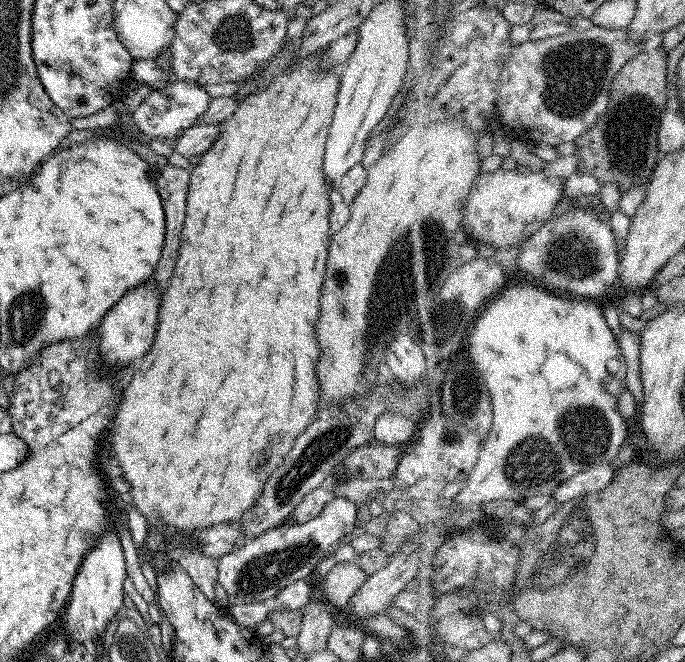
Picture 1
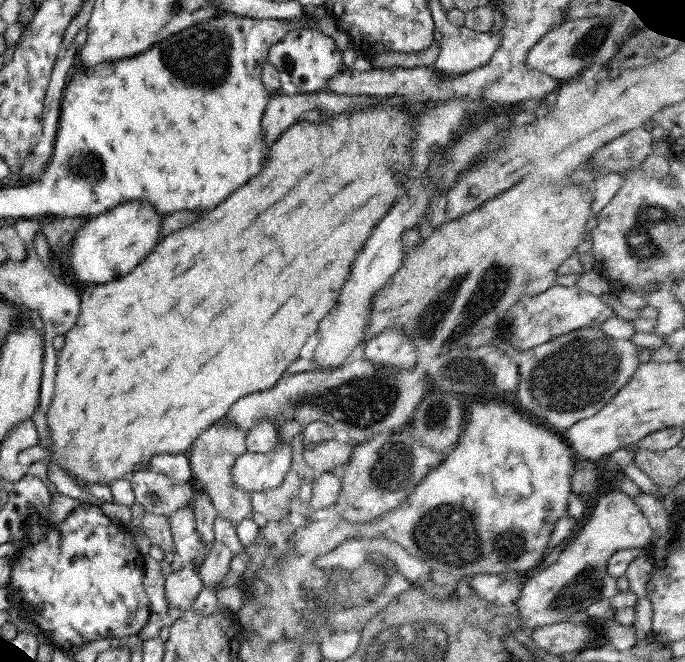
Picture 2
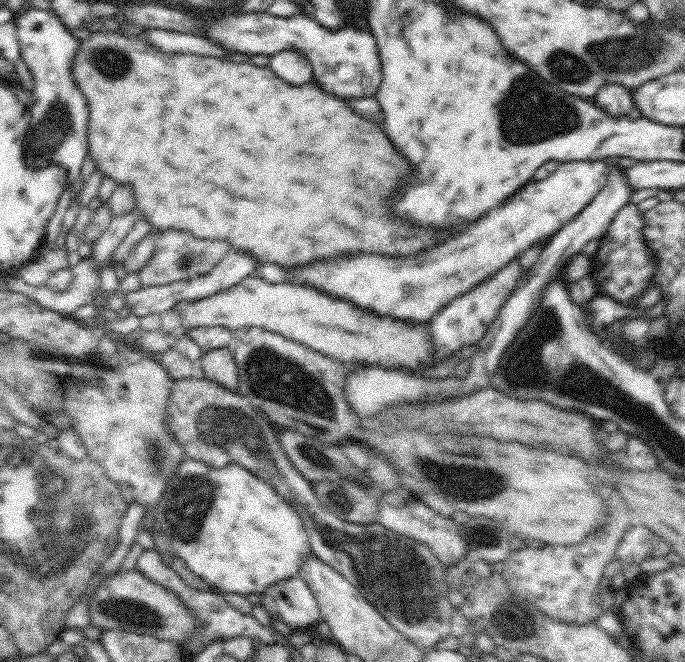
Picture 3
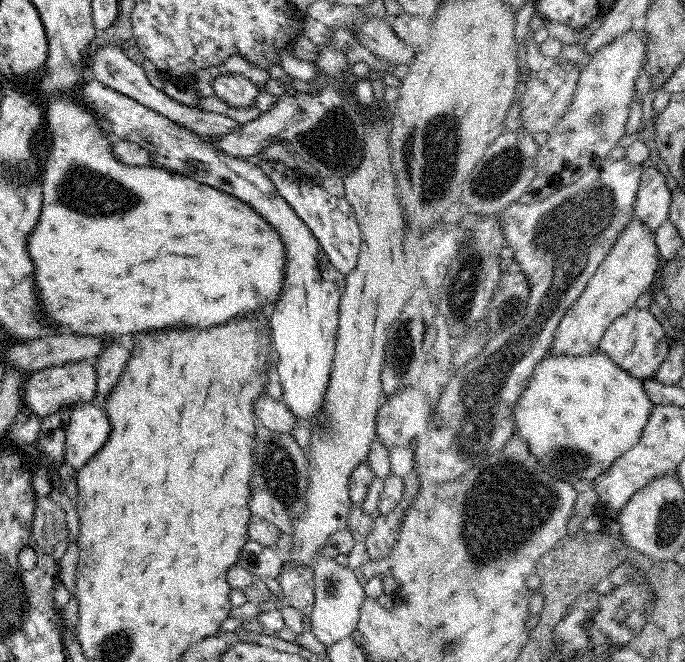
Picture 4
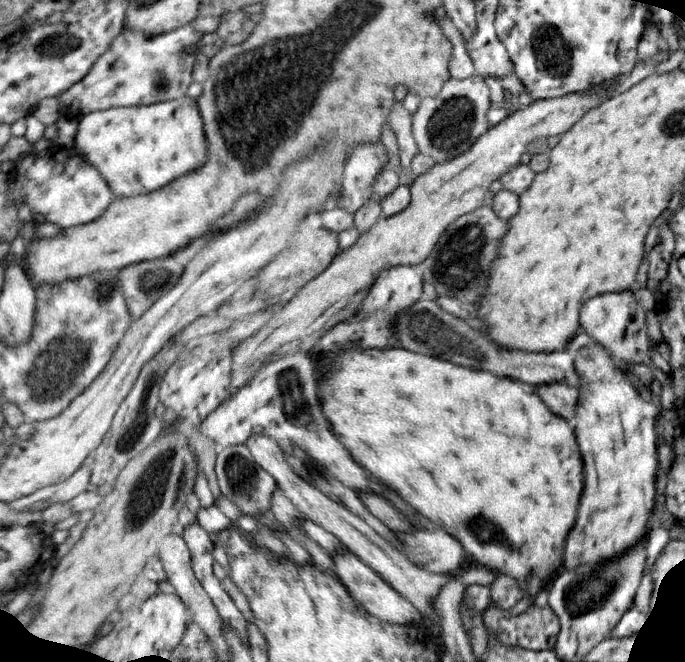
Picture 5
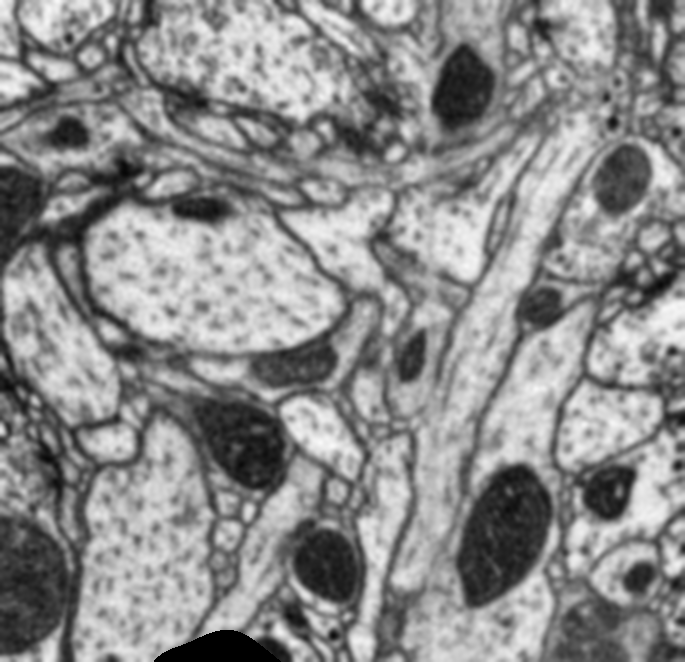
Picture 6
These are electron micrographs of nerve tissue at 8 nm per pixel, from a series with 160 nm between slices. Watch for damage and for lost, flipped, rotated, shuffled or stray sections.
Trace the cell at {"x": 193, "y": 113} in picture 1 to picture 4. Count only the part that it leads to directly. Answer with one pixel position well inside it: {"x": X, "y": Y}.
{"x": 304, "y": 322}

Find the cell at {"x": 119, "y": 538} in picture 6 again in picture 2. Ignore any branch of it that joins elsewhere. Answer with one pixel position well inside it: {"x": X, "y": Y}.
{"x": 219, "y": 310}

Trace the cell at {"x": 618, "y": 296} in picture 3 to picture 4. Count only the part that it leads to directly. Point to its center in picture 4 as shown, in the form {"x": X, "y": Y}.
{"x": 235, "y": 90}

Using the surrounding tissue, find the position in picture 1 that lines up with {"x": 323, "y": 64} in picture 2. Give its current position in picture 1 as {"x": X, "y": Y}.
{"x": 195, "y": 118}

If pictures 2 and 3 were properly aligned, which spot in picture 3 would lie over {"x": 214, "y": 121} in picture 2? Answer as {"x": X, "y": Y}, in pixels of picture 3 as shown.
{"x": 490, "y": 133}

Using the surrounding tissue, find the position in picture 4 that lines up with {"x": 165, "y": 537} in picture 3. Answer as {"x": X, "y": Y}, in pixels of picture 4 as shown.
{"x": 594, "y": 475}

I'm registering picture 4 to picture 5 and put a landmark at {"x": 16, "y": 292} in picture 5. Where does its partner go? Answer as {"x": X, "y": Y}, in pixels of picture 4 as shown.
{"x": 651, "y": 236}

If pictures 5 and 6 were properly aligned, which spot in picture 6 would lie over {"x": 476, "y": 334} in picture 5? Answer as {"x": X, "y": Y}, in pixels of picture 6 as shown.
{"x": 211, "y": 382}

